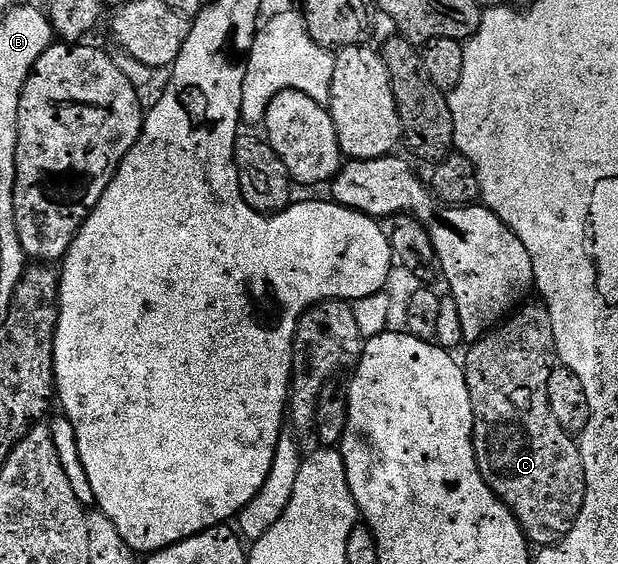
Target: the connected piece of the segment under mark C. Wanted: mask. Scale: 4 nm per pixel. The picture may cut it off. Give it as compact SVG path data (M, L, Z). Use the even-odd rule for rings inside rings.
M536 304L537 306L527 305L522 305L516 313L506 317L500 325L489 331L485 337L472 343L468 347L469 355L466 356L465 362L463 358L463 369L469 395L471 396L471 408L473 409L473 451L475 452L475 460L479 464L479 472L483 476L483 480L491 488L491 492L495 492L497 499L515 515L517 522L521 526L521 531L524 532L525 537L529 539L530 543L534 547L544 548L560 542L561 539L567 536L567 532L575 524L575 520L583 508L583 500L585 499L585 473L583 472L580 445L567 432L563 432L563 428L559 428L559 420L555 420L555 416L551 412L549 397L547 396L547 380L551 376L553 369L555 369L555 363L558 361L555 332L551 328L551 316L544 304Z

